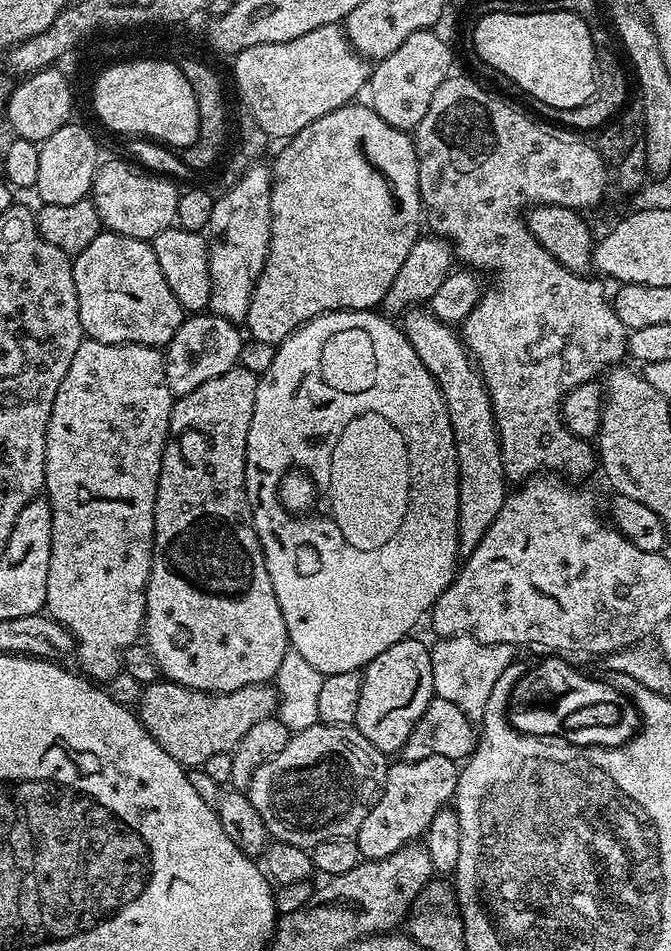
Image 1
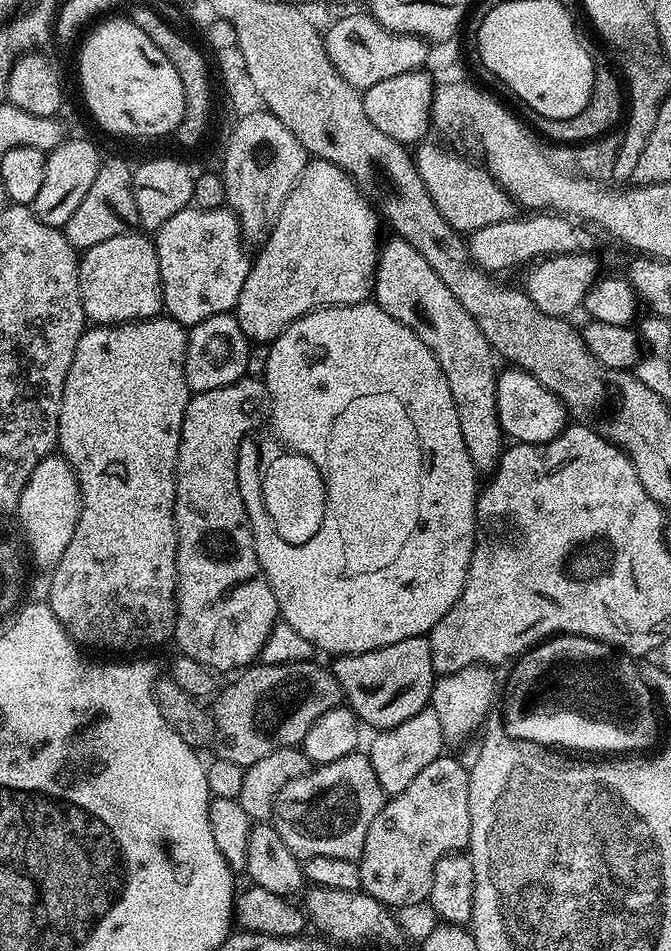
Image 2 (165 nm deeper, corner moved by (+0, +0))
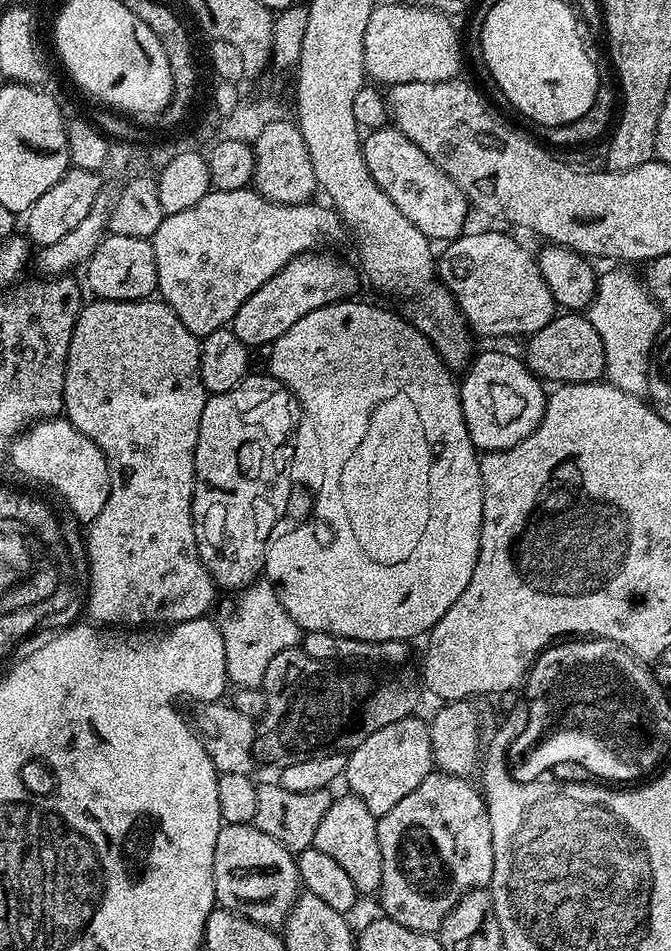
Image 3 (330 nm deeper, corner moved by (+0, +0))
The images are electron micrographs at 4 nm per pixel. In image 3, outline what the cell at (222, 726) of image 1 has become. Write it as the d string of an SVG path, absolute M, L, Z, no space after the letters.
M299 647L282 650L266 666L262 691L264 715L258 721L258 756L277 769L332 749L356 748L382 726L417 711L421 685L412 676L388 666L339 668L336 662L310 658Z

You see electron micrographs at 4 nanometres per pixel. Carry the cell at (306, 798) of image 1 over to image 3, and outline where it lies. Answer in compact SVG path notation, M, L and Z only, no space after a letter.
M351 794L337 795L333 799L330 810L326 810L326 818L318 822L318 830L314 834L313 848L322 850L329 858L334 858L346 874L350 874L350 882L354 882L357 893L379 893L382 882L382 850L376 841L377 817L366 810L364 803Z

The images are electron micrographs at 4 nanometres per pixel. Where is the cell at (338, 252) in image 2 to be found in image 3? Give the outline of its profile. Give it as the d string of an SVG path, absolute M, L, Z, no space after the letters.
M324 250L304 252L278 270L270 282L258 286L258 290L254 290L246 302L242 302L230 325L232 333L252 350L263 344L271 344L286 334L286 330L290 330L298 318L306 318L306 314L327 304L339 304L349 299L355 293L352 291L356 288L356 276L358 280L357 269L355 272L346 261L336 256L327 256Z

